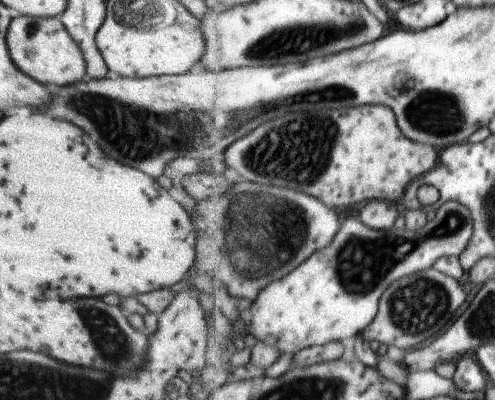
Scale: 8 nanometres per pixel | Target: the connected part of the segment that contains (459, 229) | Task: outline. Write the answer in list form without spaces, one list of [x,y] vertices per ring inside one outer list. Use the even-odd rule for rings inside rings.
[[[458,200],[447,201],[436,210],[436,216],[421,230],[393,227],[387,230],[371,228],[360,216],[345,218],[338,233],[327,248],[314,252],[311,260],[305,260],[284,278],[271,281],[263,287],[258,297],[249,302],[250,323],[247,332],[259,343],[277,347],[281,353],[298,353],[313,345],[341,342],[362,335],[379,312],[379,300],[383,290],[395,280],[434,266],[441,256],[460,254],[467,248],[474,231],[474,216],[467,205]]]

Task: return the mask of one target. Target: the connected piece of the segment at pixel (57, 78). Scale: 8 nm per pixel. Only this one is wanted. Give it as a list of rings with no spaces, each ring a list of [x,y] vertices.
[[[13,15],[6,30],[5,42],[11,62],[21,73],[42,85],[53,88],[66,87],[83,81],[86,64],[82,52],[64,27],[60,15],[54,17]]]

